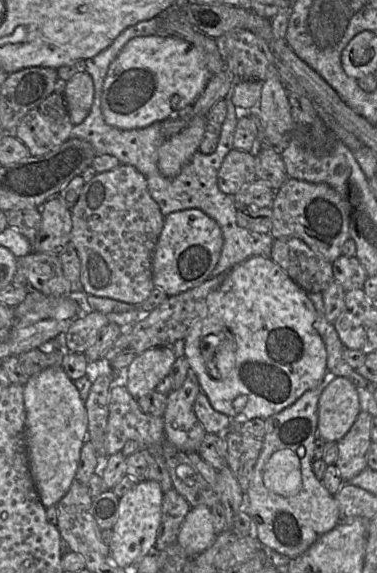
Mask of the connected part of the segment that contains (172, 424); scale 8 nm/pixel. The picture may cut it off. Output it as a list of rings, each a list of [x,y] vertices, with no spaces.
[[[189,369],[183,385],[167,396],[163,416],[166,439],[184,452],[198,452],[207,434],[194,411],[194,402],[200,390]]]

